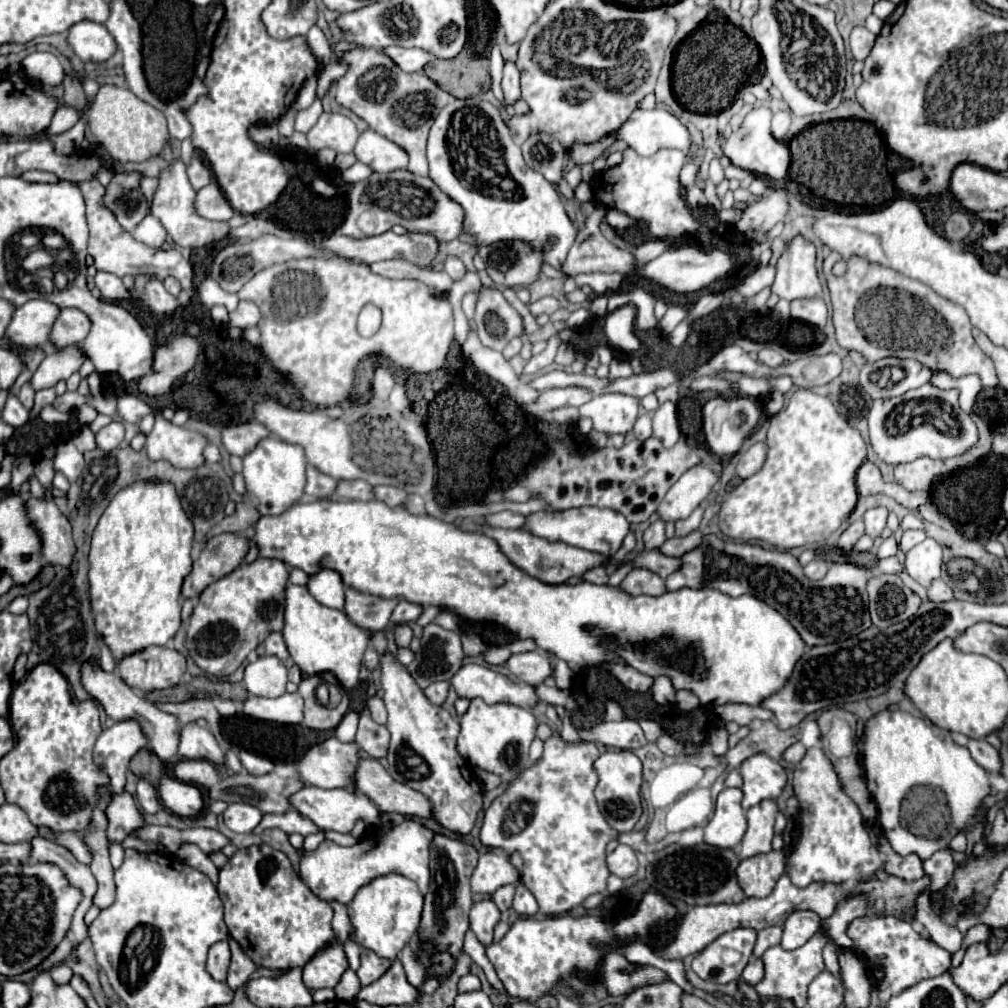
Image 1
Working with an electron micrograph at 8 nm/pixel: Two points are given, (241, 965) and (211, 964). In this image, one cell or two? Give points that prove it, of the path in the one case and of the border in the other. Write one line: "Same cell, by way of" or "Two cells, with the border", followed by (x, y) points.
Two cells, with the border (226, 982), (228, 971), (230, 968), (230, 963), (232, 960), (232, 952), (230, 949), (230, 944), (227, 940)

